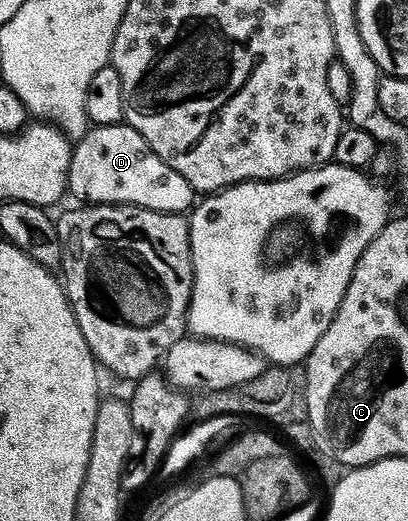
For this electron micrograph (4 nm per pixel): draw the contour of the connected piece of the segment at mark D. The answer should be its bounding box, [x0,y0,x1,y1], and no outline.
[66,122,196,214]

